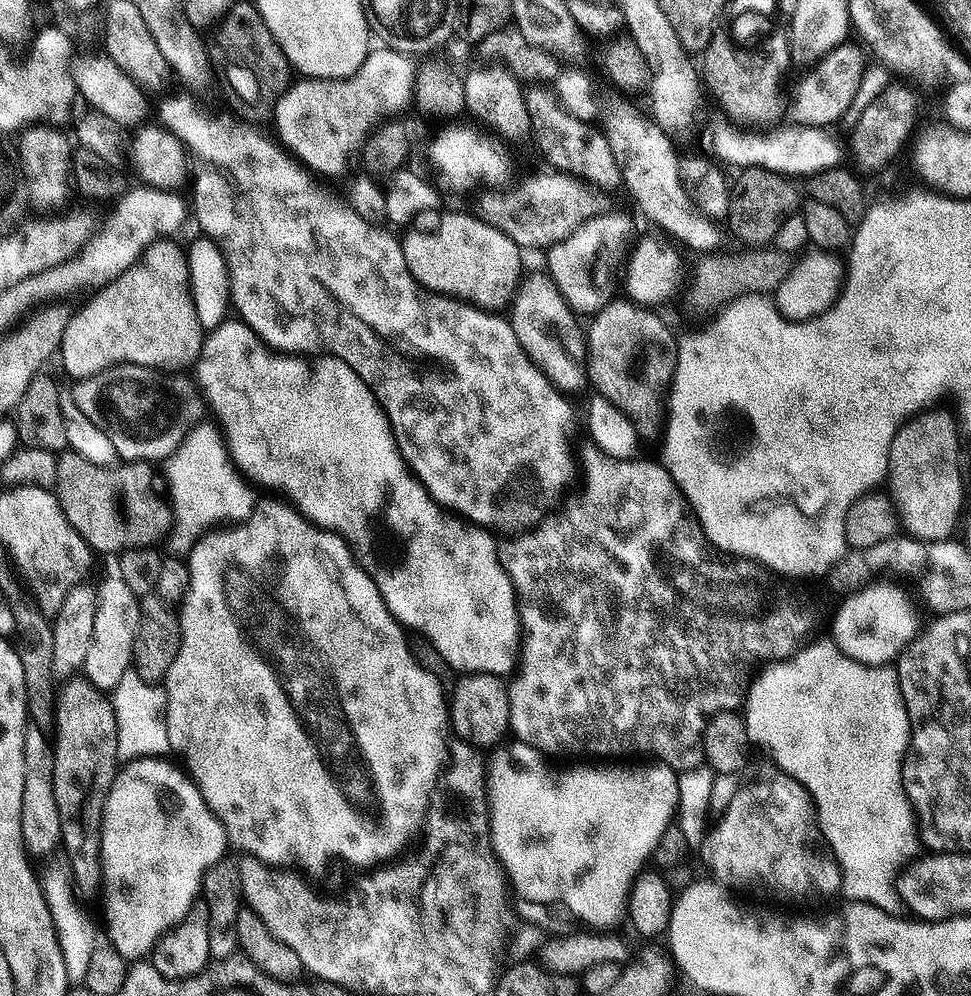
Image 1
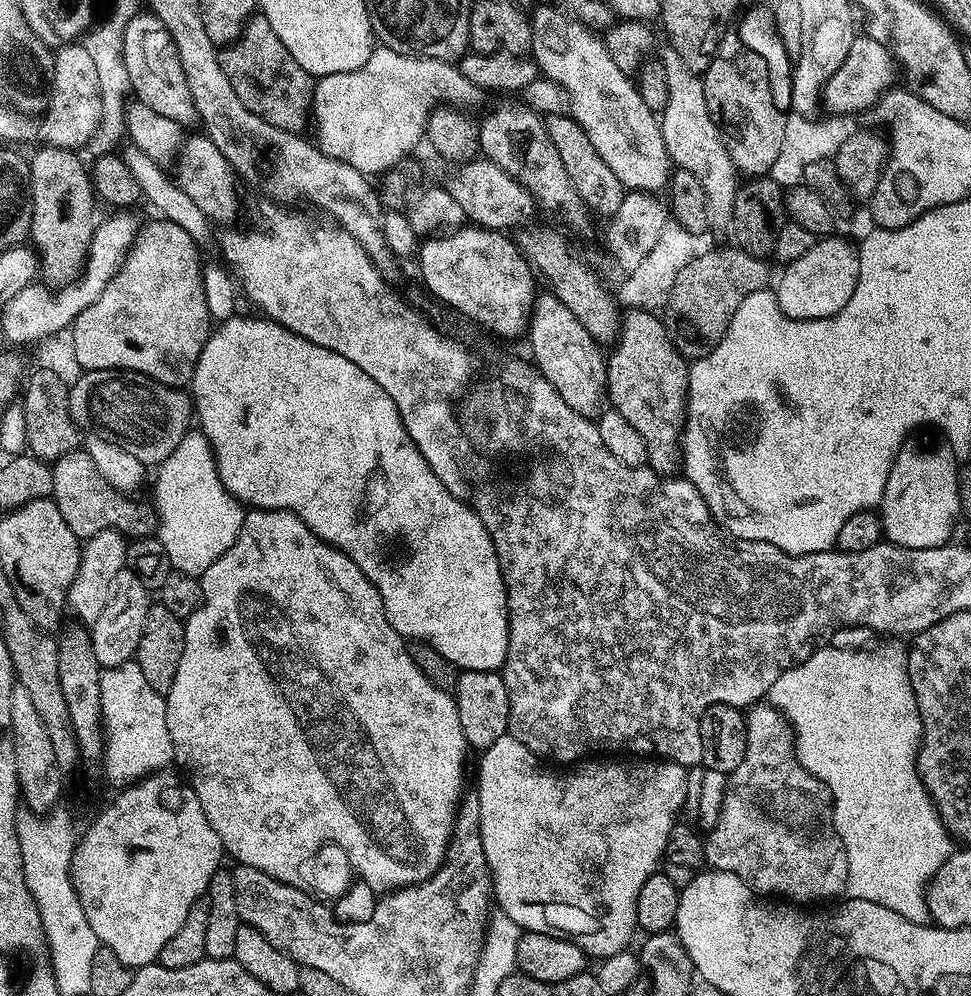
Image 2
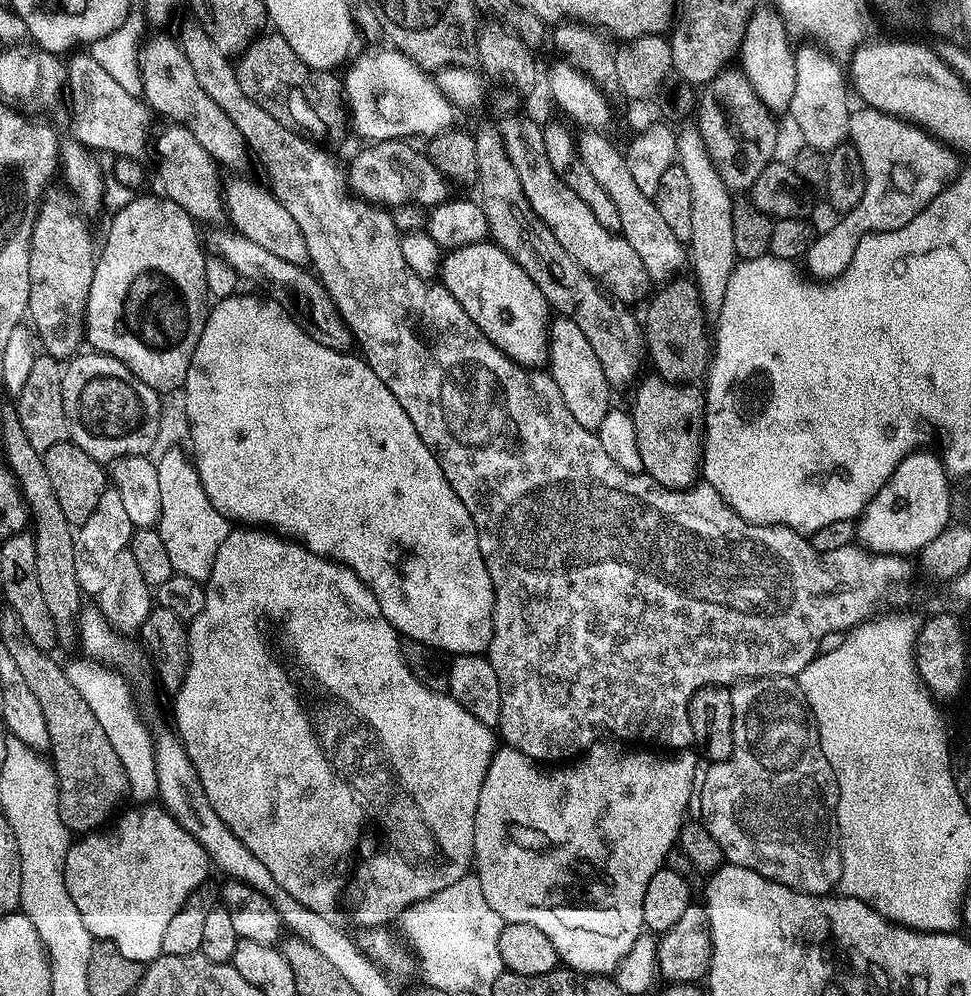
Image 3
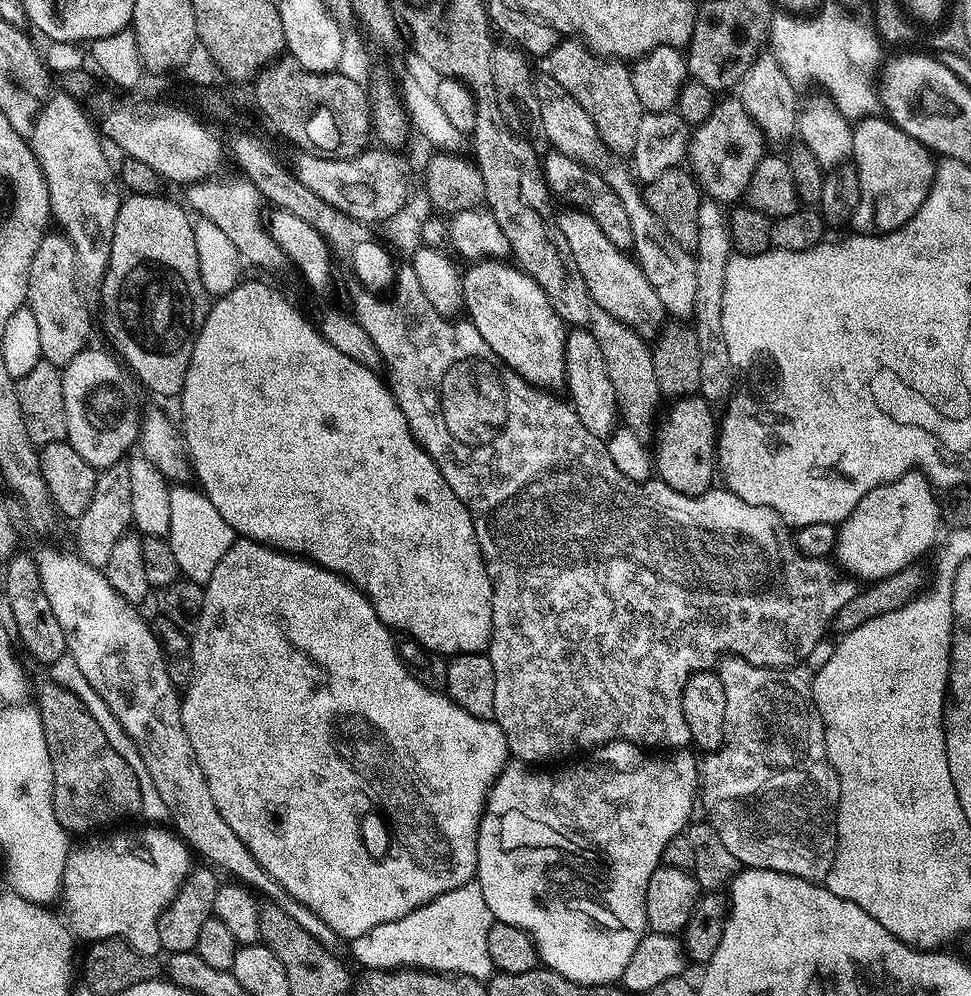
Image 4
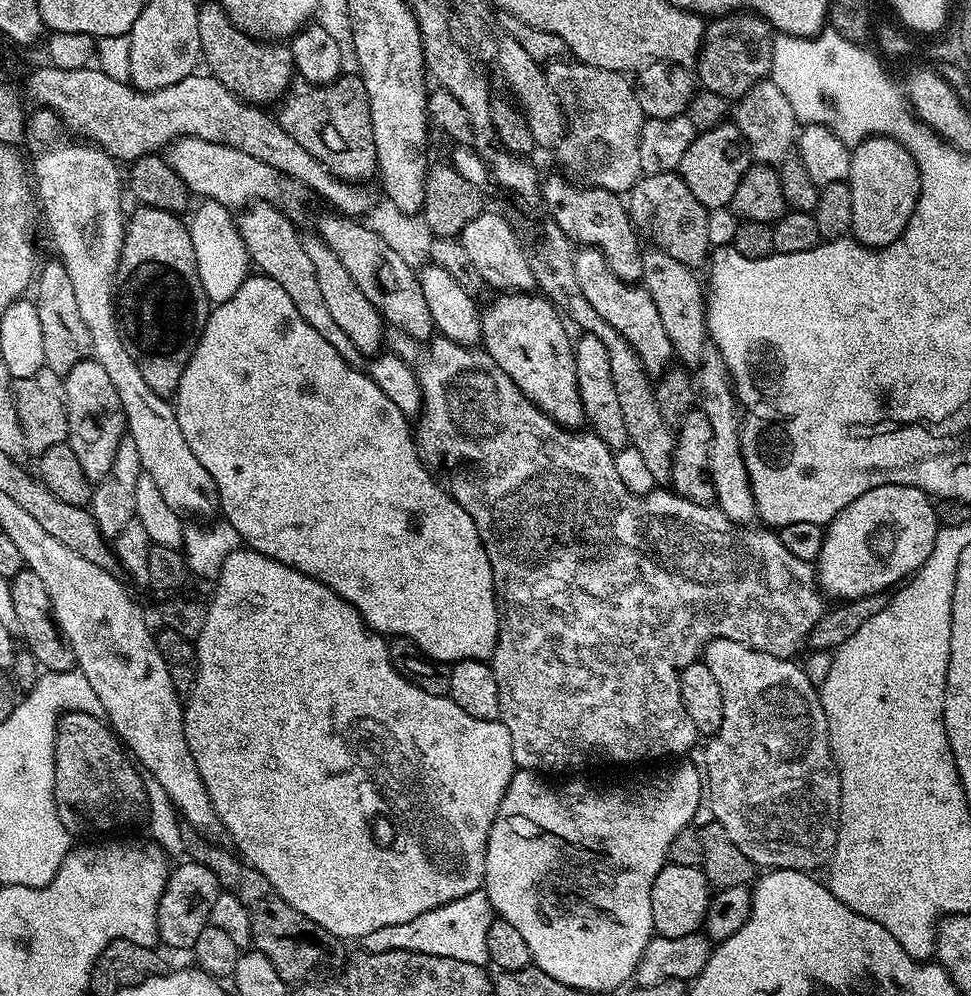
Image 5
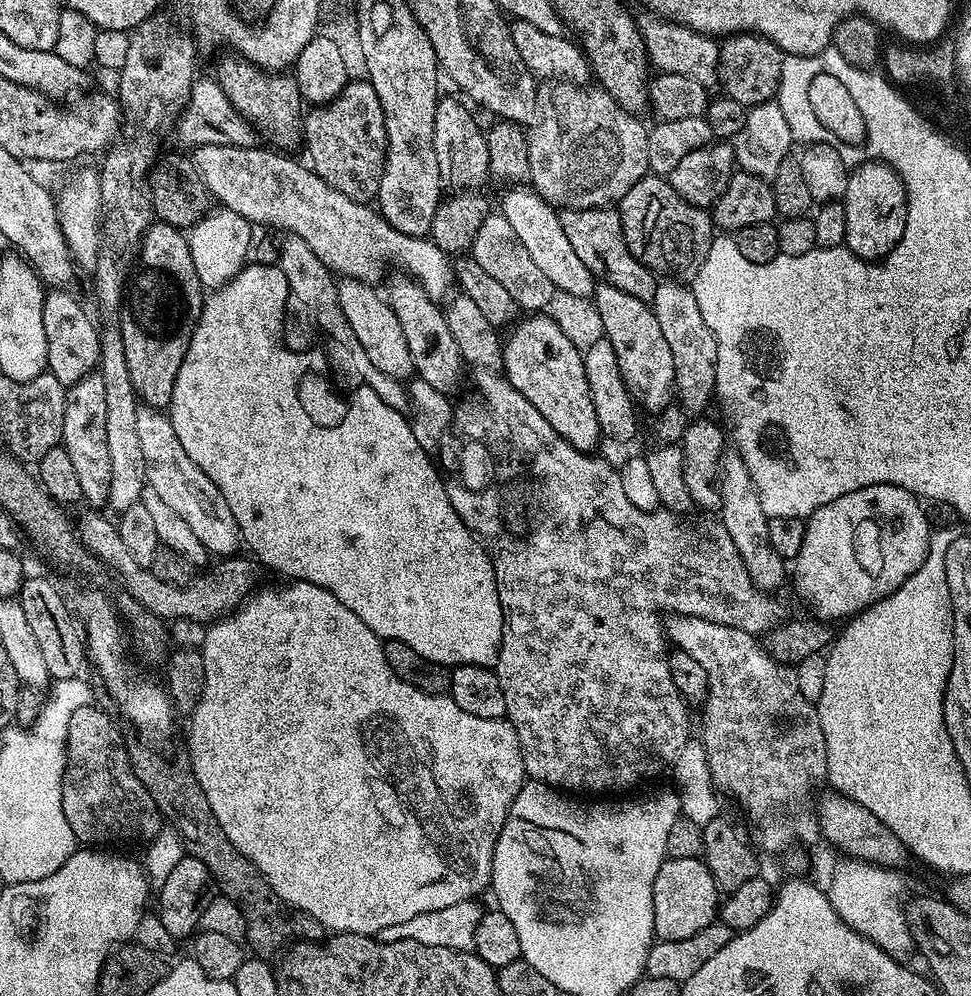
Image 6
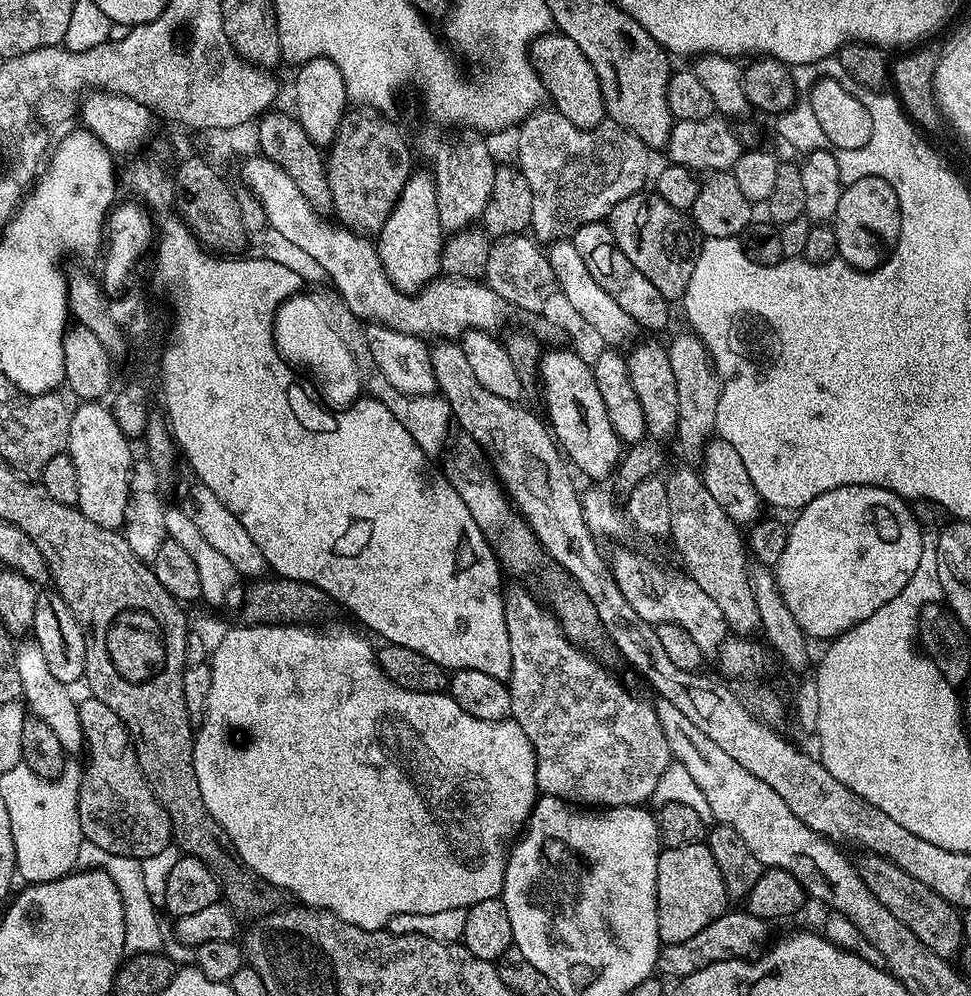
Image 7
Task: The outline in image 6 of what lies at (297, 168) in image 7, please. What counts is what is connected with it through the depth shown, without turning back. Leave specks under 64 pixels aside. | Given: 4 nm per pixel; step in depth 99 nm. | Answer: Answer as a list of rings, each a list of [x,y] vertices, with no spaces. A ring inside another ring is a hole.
[[[231,55],[224,57],[219,62],[216,72],[214,72],[214,79],[222,86],[226,98],[230,98],[234,110],[238,110],[244,115],[257,133],[264,135],[265,132],[277,144],[273,144],[277,149],[288,154],[295,153],[295,148],[299,149],[302,144],[302,111],[300,112],[302,97],[298,90],[295,75],[285,74],[284,72],[270,72],[267,68],[260,68],[257,64],[251,64],[249,60],[244,59],[243,55]]]

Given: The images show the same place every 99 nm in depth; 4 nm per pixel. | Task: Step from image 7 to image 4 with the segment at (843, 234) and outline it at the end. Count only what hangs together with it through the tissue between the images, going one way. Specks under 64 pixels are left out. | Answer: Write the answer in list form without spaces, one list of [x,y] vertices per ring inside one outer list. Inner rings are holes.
[[[880,114],[855,121],[851,163],[858,170],[860,197],[850,224],[860,234],[883,234],[898,230],[926,202],[938,167],[933,153],[922,142],[910,138],[891,120]]]

